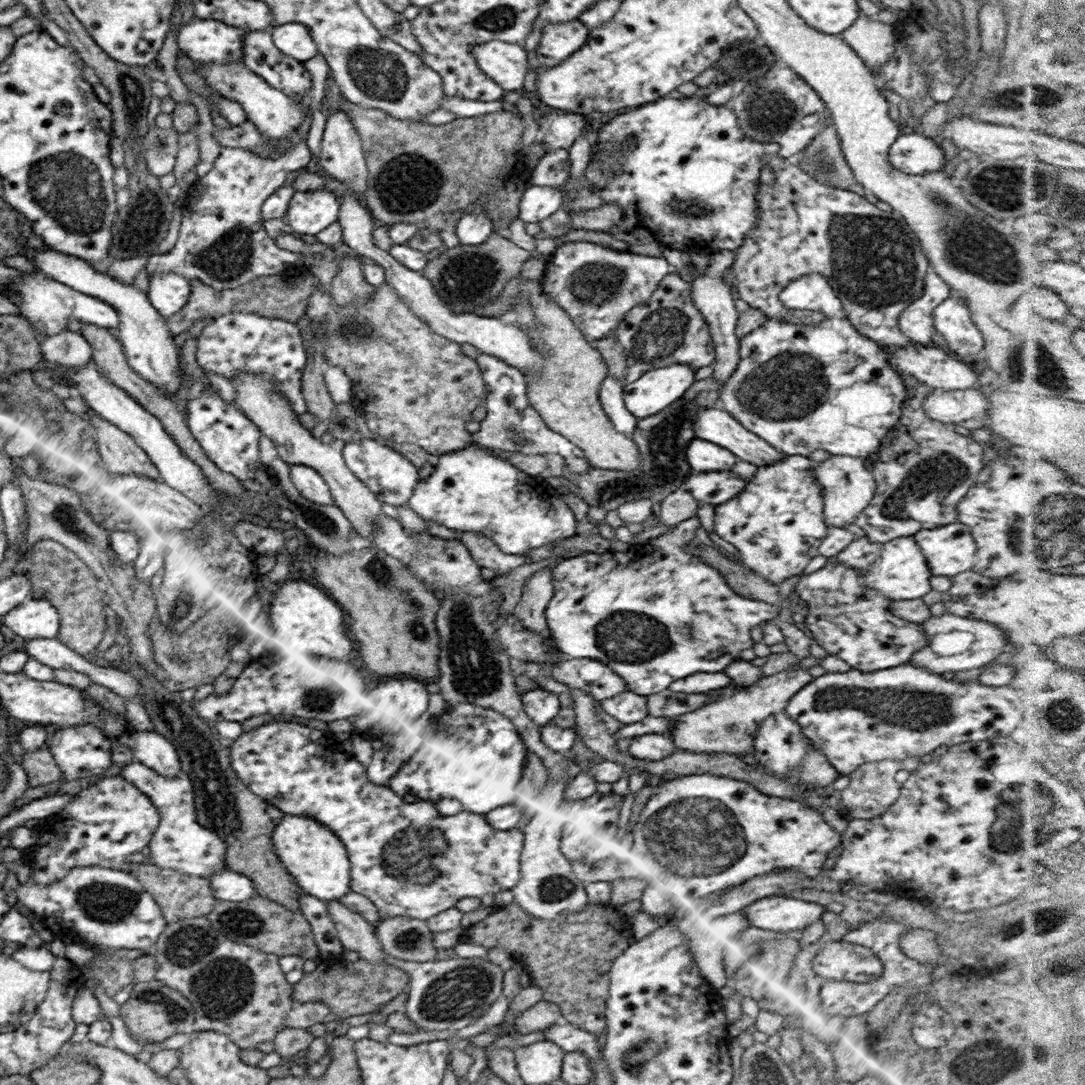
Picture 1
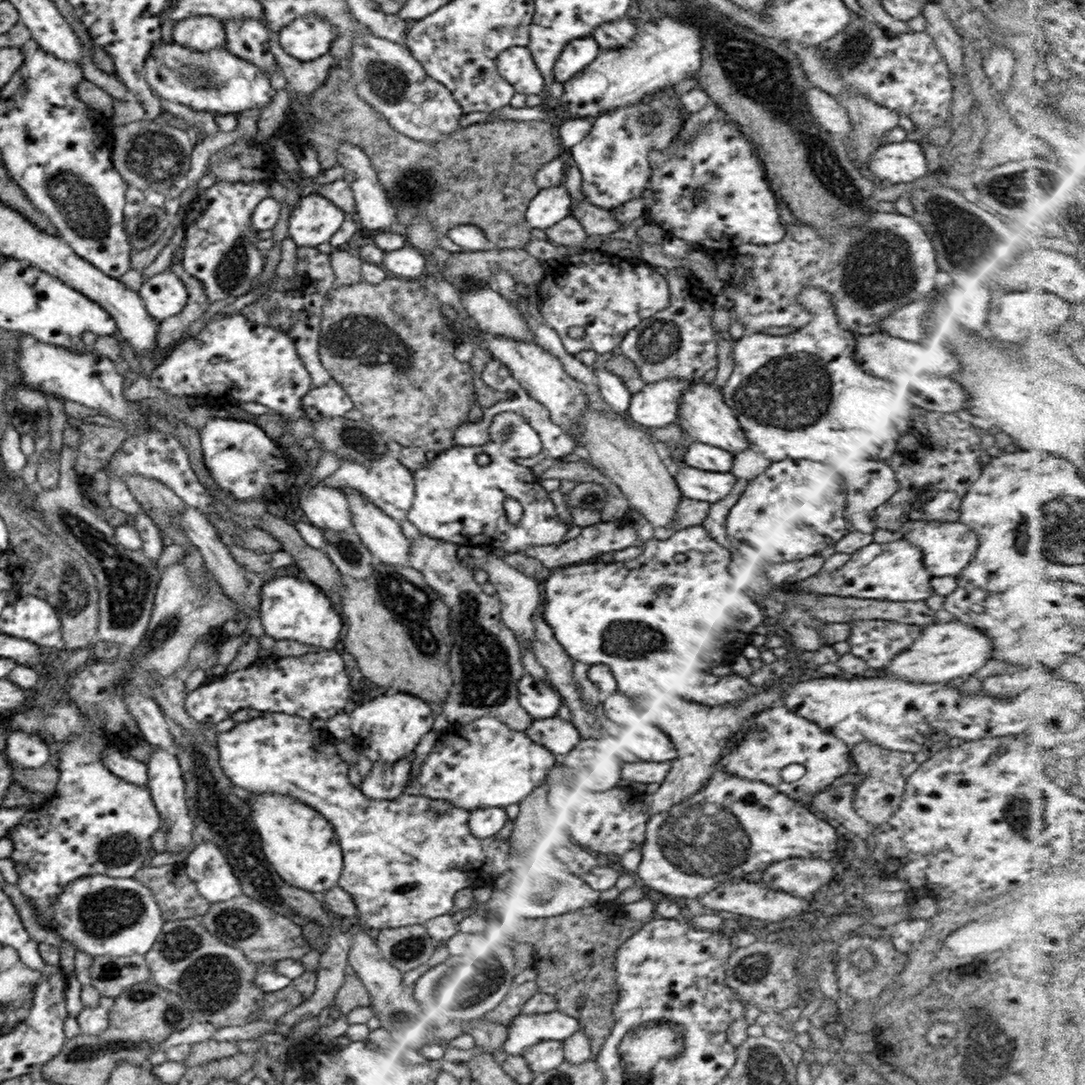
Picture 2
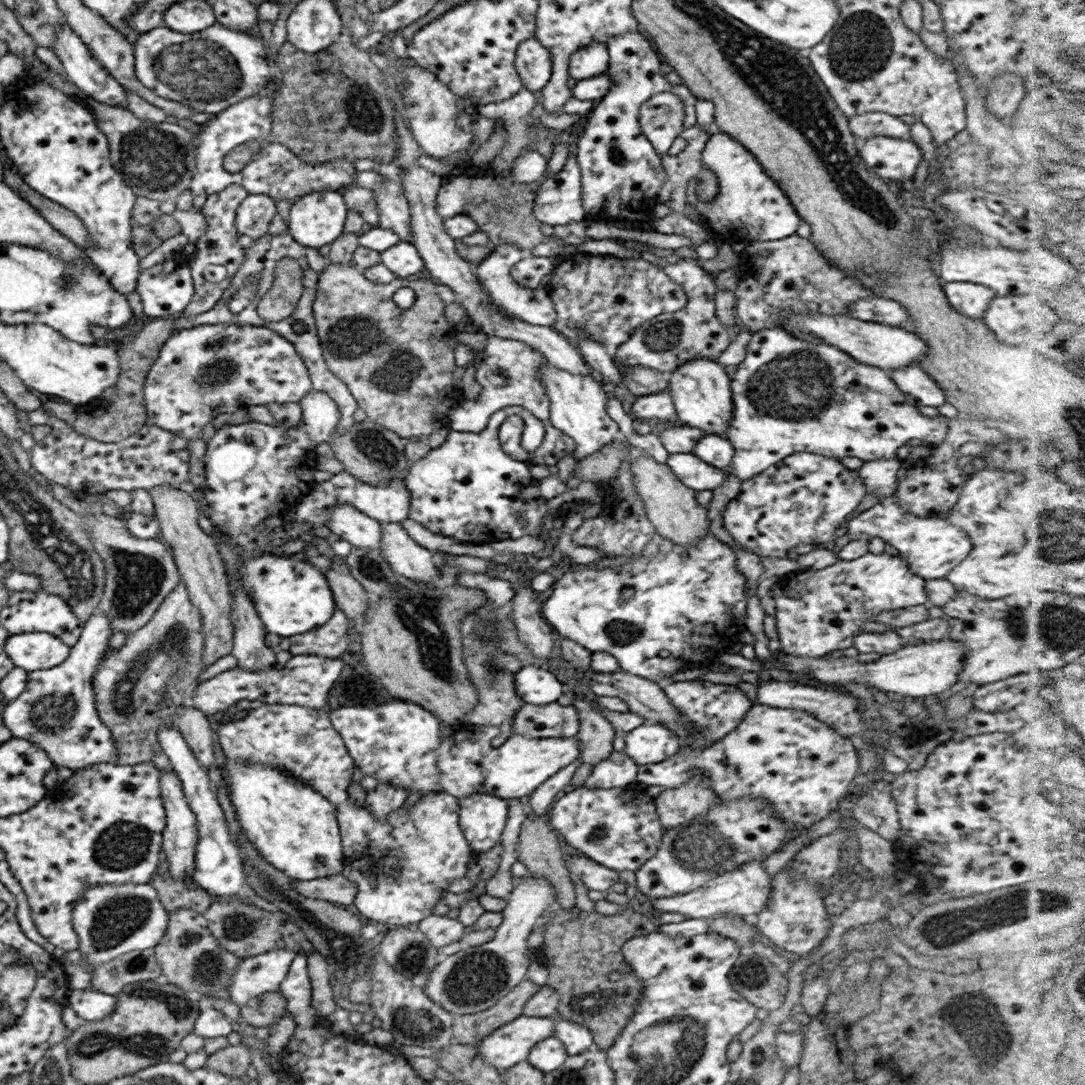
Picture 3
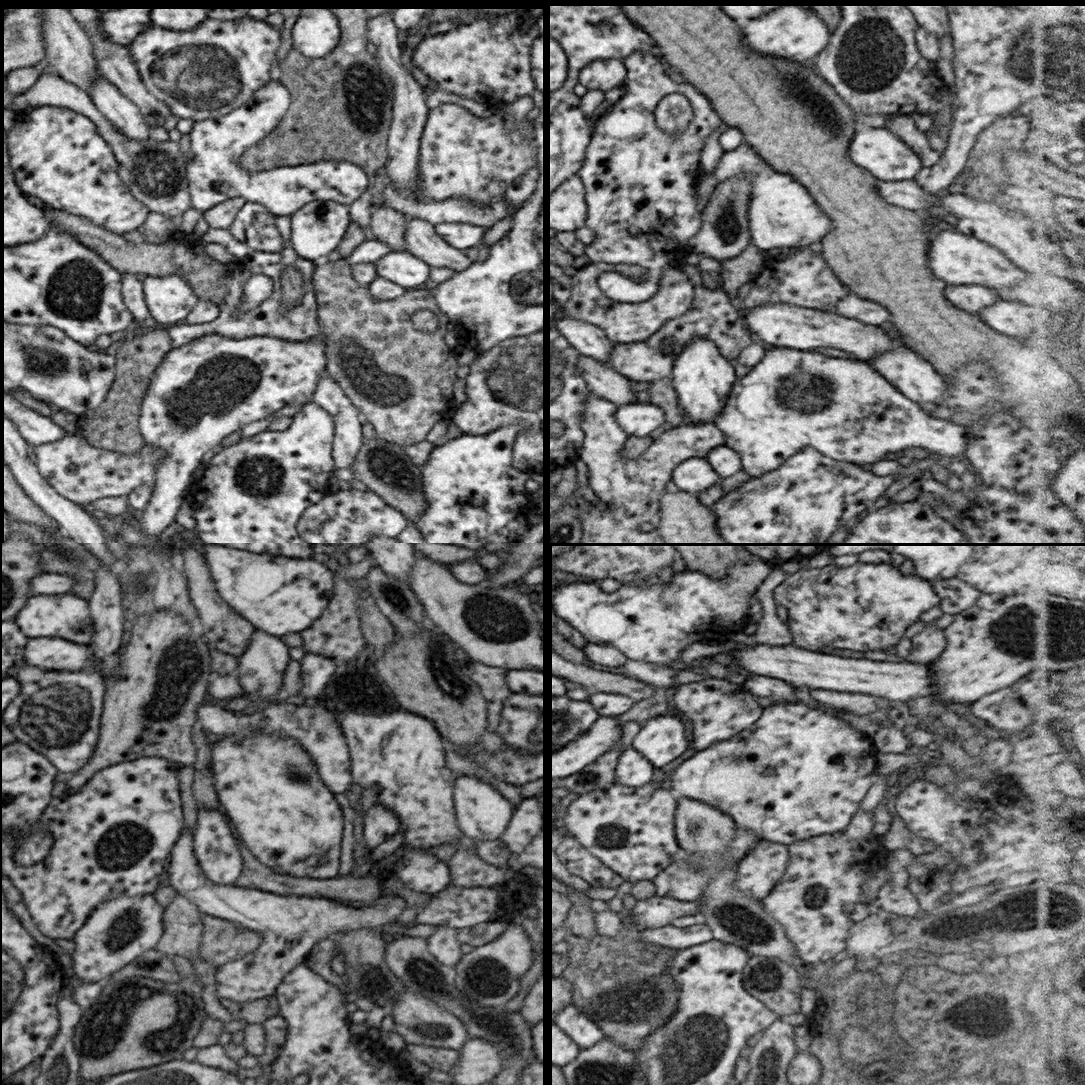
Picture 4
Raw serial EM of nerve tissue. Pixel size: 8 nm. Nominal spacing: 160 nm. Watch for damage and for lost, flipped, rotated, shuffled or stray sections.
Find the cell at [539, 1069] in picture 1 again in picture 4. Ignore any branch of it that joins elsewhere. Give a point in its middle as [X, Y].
[558, 1049]

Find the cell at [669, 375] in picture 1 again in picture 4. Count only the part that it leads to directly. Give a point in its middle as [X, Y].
[640, 420]

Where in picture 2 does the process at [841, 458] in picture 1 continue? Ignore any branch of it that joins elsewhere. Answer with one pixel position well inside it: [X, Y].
[868, 484]

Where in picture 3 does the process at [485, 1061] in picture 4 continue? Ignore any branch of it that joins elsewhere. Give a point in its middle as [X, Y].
[511, 1043]

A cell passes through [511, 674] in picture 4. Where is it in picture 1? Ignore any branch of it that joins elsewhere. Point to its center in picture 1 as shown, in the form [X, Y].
[541, 705]

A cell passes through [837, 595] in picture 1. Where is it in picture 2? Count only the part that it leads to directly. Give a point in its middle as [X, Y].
[876, 642]

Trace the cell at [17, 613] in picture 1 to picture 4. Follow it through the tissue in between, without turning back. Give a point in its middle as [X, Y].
[69, 616]

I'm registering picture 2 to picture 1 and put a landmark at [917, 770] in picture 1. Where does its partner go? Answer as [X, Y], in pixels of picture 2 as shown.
[923, 770]

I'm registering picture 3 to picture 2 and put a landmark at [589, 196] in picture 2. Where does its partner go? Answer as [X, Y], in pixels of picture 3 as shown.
[591, 193]

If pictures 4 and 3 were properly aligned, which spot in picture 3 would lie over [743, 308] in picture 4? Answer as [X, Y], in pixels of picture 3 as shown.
[736, 302]

